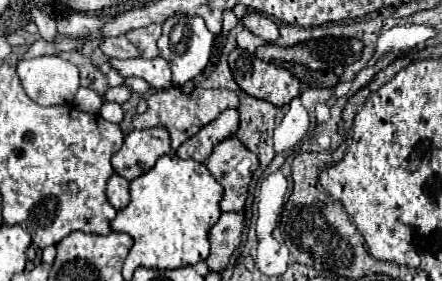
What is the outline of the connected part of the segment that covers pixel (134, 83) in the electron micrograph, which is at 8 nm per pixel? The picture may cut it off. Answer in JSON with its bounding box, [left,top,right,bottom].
[125,77,151,95]

